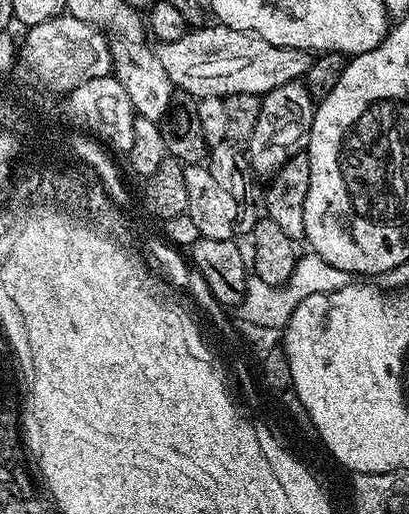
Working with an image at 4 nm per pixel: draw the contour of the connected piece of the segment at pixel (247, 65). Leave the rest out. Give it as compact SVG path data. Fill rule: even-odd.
M209 24L186 32L174 42L162 42L156 47L155 55L161 65L161 72L173 81L174 87L185 90L198 100L224 100L230 94L262 96L277 85L304 75L307 69L305 62L297 62L299 54L296 49L271 46L256 34L247 34L244 30L233 30L220 24ZM201 46L205 46L205 58L201 58Z

